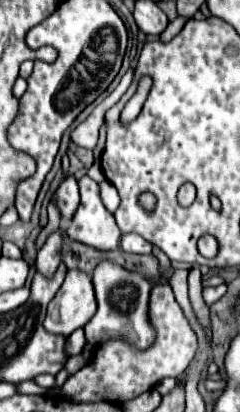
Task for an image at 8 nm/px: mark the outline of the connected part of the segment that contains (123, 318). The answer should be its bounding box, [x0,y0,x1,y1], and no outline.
[85,261,155,349]

